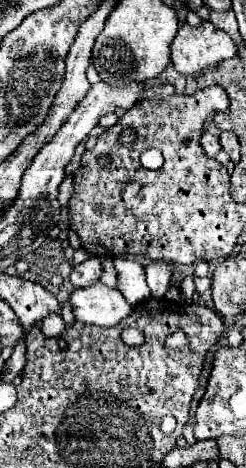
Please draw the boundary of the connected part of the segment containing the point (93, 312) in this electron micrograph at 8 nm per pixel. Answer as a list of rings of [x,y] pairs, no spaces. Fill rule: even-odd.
[[[91,285],[83,289],[75,289],[67,303],[73,307],[73,315],[81,323],[99,325],[99,327],[115,327],[121,319],[131,313],[131,305],[123,299],[123,295],[107,285]]]

